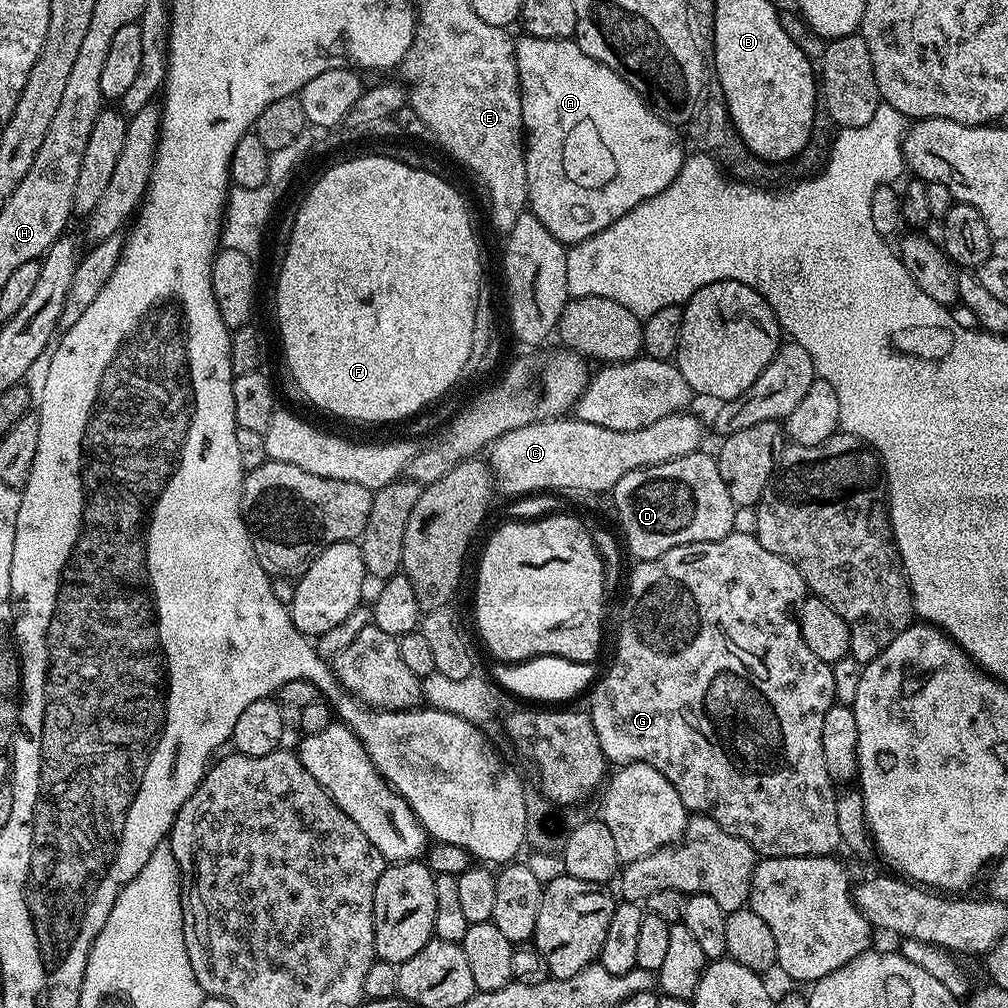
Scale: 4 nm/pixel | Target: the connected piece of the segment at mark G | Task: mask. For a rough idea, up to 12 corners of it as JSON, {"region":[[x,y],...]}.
{"region":[[755,536],[628,580],[588,717],[761,857],[833,855],[832,665]]}

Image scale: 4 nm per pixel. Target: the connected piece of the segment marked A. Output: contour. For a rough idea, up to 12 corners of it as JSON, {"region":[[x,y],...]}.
{"region":[[575,39],[516,40],[528,208],[581,244],[685,141]]}

